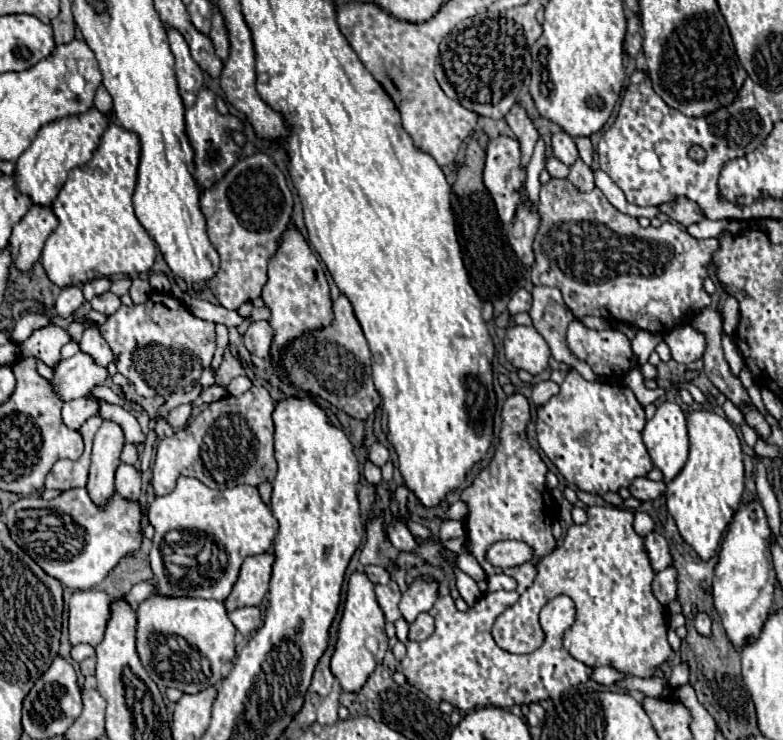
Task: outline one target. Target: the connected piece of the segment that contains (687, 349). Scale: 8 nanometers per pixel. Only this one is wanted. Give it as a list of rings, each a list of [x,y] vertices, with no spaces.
[[[682,324],[682,326],[676,326],[674,330],[670,330],[664,336],[664,342],[670,346],[672,358],[682,364],[694,362],[694,360],[702,358],[702,354],[706,352],[706,336],[698,330],[694,330],[690,324]]]

